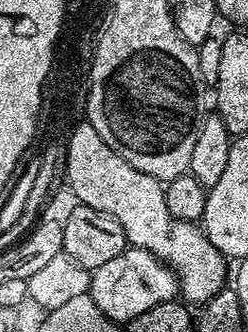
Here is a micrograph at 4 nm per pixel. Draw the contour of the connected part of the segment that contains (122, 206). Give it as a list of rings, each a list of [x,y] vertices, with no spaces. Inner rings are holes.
[[[88,123],[73,126],[74,134],[68,137],[66,146],[66,164],[64,177],[70,180],[70,189],[78,196],[81,204],[96,211],[112,215],[124,227],[127,242],[135,249],[146,249],[156,259],[174,270],[178,278],[180,297],[183,302],[201,303],[213,293],[227,288],[228,259],[207,239],[205,233],[193,221],[181,221],[168,215],[168,203],[164,203],[166,194],[163,182],[152,175],[144,175],[132,163],[120,159],[104,139]]]

